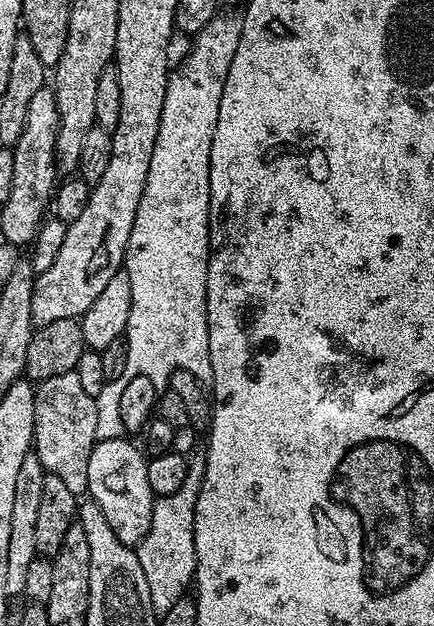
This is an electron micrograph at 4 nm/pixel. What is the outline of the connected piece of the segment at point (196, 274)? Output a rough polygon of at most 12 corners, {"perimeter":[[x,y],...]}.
{"perimeter":[[241,19],[168,75],[124,249],[128,378],[211,383],[210,144]]}

